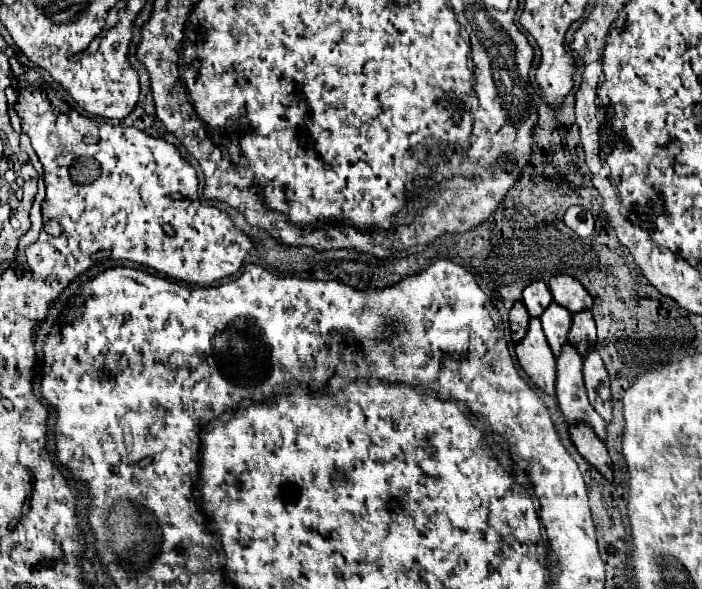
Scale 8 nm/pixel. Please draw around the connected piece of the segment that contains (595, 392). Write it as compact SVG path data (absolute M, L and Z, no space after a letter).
M596 348L584 356L584 382L588 390L588 400L594 410L606 420L612 420L612 404L610 404L610 382L602 358Z

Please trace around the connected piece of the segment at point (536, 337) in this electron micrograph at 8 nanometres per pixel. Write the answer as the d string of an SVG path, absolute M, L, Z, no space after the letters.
M530 318L530 326L524 340L516 344L516 356L524 372L532 378L532 382L544 392L554 394L556 358L546 342L546 336L542 334L540 318Z

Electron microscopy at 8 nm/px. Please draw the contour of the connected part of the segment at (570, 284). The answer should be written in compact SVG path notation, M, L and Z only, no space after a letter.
M558 274L554 278L550 278L548 288L554 296L554 302L558 302L560 306L568 308L570 312L578 312L578 310L588 310L592 306L592 296L586 292L586 288L574 280L572 276L564 276Z

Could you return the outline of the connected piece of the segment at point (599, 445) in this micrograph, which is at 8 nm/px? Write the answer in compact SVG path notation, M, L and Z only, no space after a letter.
M574 422L570 424L570 438L576 446L576 450L604 476L612 478L612 468L610 468L610 456L606 450L606 444L596 438L594 430L586 422Z

